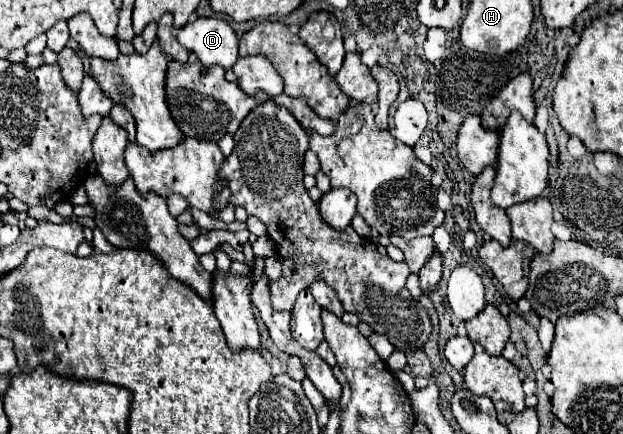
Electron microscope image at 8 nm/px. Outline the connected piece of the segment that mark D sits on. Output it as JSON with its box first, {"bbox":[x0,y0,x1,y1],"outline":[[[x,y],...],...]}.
{"bbox":[177,17,239,69],"outline":[[[197,17],[179,29],[177,39],[185,49],[193,51],[203,65],[221,65],[229,69],[239,57],[237,33],[225,19]]]}

